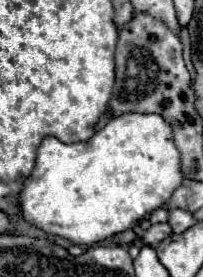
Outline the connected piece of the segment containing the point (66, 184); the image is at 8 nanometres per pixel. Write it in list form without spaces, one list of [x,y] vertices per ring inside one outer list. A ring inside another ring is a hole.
[[[125,112],[121,116],[113,116],[87,142],[63,144],[57,138],[47,136],[37,150],[35,168],[25,180],[19,202],[27,222],[49,234],[67,238],[73,244],[91,246],[99,240],[133,228],[143,218],[149,218],[153,210],[165,206],[171,200],[171,194],[175,188],[179,188],[183,178],[181,154],[173,142],[171,124],[161,114]]]

